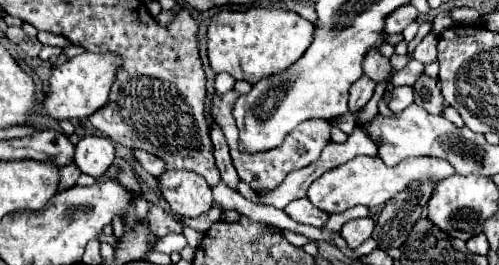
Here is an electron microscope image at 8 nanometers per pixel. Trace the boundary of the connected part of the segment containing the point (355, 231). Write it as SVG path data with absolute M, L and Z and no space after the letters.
M356 218L356 220L350 220L340 230L342 238L346 240L346 244L350 248L360 246L364 240L368 240L372 236L372 232L374 232L374 220L372 218Z

